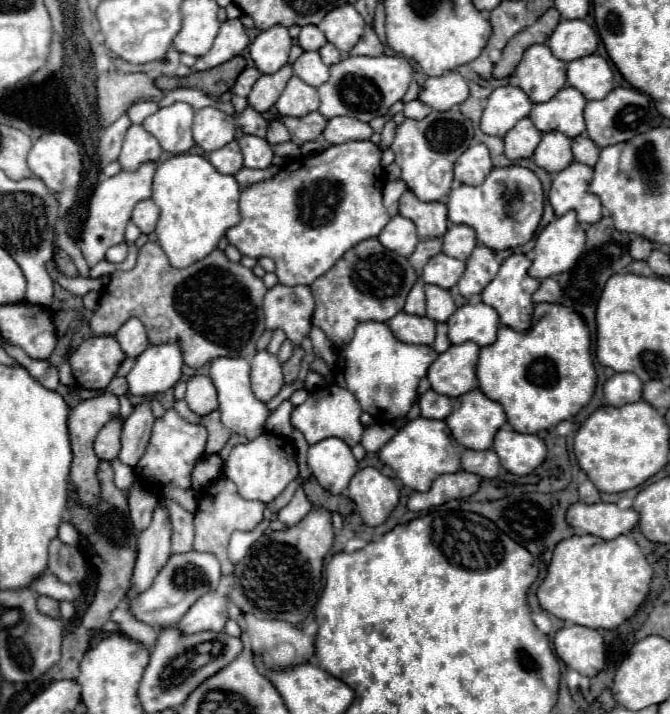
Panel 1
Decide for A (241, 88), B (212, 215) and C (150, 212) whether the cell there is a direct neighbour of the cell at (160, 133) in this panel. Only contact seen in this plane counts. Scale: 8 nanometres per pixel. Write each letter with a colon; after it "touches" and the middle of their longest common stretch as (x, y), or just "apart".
A: apart
B: touches (180, 153)
C: apart

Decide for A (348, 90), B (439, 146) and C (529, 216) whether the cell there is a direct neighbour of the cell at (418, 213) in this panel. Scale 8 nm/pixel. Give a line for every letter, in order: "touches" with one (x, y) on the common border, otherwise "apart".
A: apart
B: touches (424, 201)
C: touches (447, 213)

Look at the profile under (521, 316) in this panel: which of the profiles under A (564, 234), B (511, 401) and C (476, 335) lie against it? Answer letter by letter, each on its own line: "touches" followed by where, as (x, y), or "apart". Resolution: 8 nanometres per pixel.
A: touches (528, 270)
B: touches (525, 329)
C: touches (492, 307)

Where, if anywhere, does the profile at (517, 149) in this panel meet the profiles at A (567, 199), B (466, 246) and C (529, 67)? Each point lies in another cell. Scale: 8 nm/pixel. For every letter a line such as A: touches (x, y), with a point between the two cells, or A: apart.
A: apart
B: apart
C: apart

